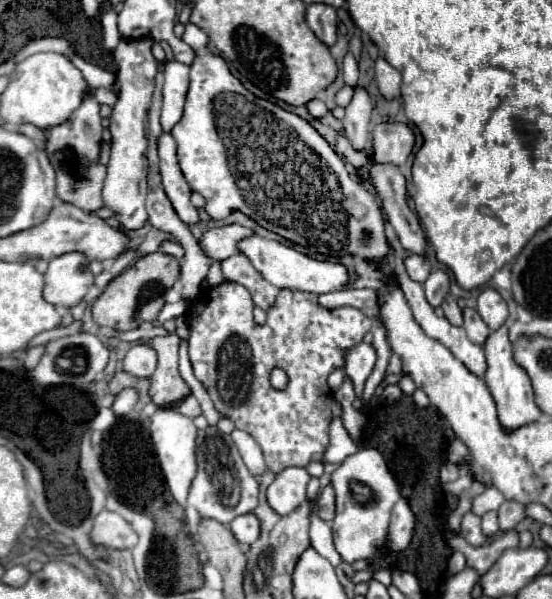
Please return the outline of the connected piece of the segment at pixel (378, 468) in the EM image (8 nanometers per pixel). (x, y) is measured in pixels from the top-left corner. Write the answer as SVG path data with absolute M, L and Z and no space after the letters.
M361 449L355 455L349 455L331 473L331 485L337 499L337 513L333 519L335 549L347 563L373 557L375 553L379 553L377 545L387 535L391 509L401 499L399 487L391 477L383 455L377 449Z

